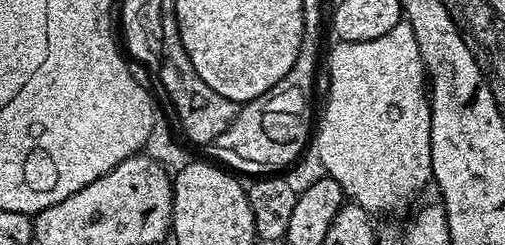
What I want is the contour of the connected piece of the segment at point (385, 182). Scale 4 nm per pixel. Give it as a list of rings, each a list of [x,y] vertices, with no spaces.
[[[403,19],[388,31],[388,35],[380,35],[380,39],[367,41],[338,41],[335,49],[330,53],[330,90],[326,93],[326,106],[322,109],[322,118],[316,121],[316,132],[312,137],[312,149],[318,152],[318,161],[322,164],[321,172],[325,176],[336,179],[340,183],[343,194],[353,204],[371,211],[386,213],[389,209],[402,209],[422,188],[431,184],[434,172],[432,171],[432,147],[430,146],[430,98],[428,96],[428,78],[422,63],[420,47],[416,43],[416,31],[412,31],[409,21]]]

